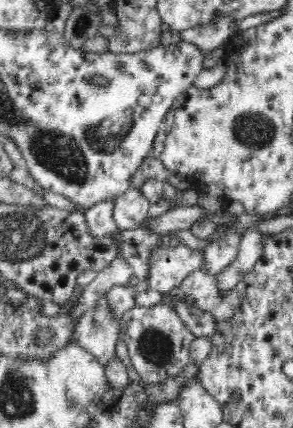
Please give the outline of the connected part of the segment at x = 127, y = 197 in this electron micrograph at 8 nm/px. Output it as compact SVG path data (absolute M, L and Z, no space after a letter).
M129 189L116 198L114 219L119 231L142 228L152 204L140 190Z

